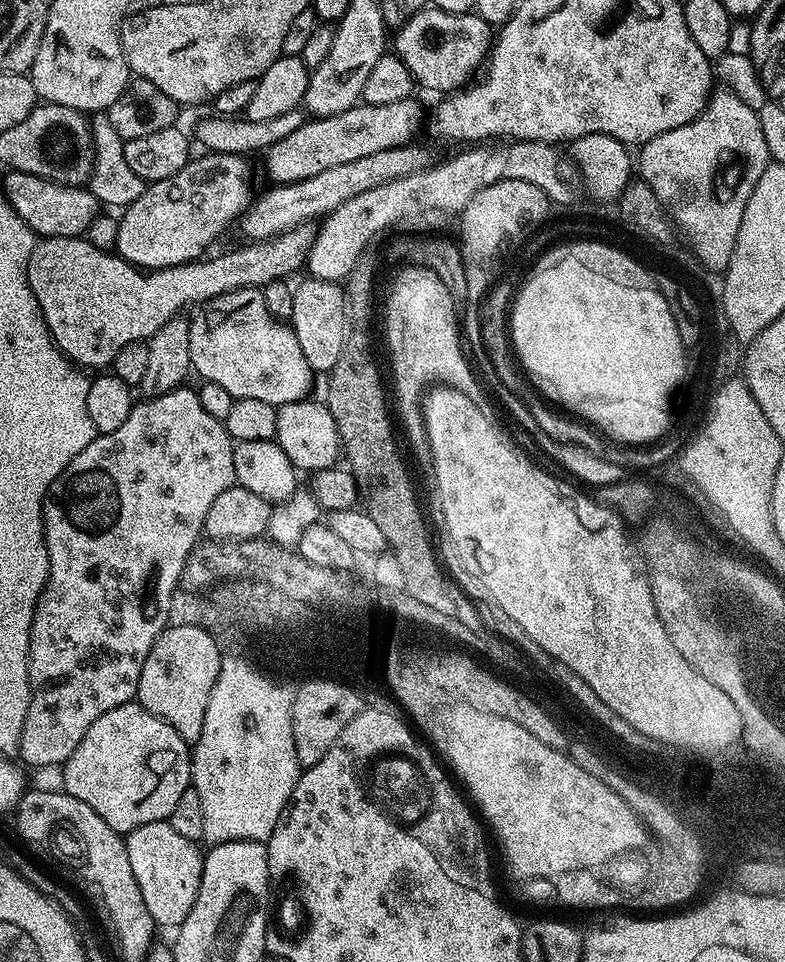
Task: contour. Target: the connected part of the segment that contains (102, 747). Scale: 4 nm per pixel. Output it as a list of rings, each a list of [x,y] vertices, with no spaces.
[[[129,702],[114,710],[106,710],[90,730],[78,742],[74,754],[62,765],[64,772],[63,791],[69,792],[78,802],[86,802],[106,826],[115,832],[127,834],[138,830],[138,826],[146,826],[150,822],[167,820],[178,803],[178,798],[192,783],[192,757],[190,746],[176,730],[166,722],[162,722],[150,710],[146,710],[139,702]]]

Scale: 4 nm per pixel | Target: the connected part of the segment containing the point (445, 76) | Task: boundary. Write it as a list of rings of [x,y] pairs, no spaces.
[[[426,6],[414,12],[407,20],[409,21],[396,38],[394,50],[400,60],[406,62],[407,68],[411,70],[413,79],[419,87],[422,85],[432,92],[455,93],[470,82],[468,80],[475,74],[482,62],[487,61],[491,53],[494,44],[493,27],[475,13],[456,15],[435,6]]]

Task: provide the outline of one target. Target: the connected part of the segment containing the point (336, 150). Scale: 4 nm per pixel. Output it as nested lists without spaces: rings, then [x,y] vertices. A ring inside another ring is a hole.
[[[416,98],[386,102],[386,106],[361,102],[338,116],[305,122],[298,130],[294,130],[294,134],[267,149],[268,174],[277,185],[296,184],[300,180],[314,178],[314,174],[322,174],[322,170],[330,166],[358,162],[358,158],[378,154],[378,150],[411,145],[423,124],[424,108]]]

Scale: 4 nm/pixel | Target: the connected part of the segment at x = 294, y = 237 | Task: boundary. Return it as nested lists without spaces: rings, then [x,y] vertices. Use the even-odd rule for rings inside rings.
[[[312,222],[299,224],[296,228],[286,230],[281,236],[273,236],[271,240],[248,242],[250,244],[244,244],[241,248],[236,248],[233,252],[228,252],[225,256],[218,256],[214,260],[201,258],[190,264],[179,264],[173,268],[157,268],[148,271],[141,270],[137,268],[135,264],[128,263],[128,261],[119,254],[111,254],[109,252],[98,250],[98,246],[94,246],[87,240],[87,238],[78,236],[45,236],[37,239],[34,250],[30,254],[30,262],[28,263],[28,281],[30,282],[30,290],[34,290],[34,298],[38,298],[38,306],[42,310],[42,318],[46,322],[48,332],[52,335],[52,341],[60,347],[61,352],[72,360],[74,364],[83,366],[85,369],[100,368],[96,370],[104,370],[111,365],[114,354],[118,354],[118,350],[122,350],[122,346],[126,346],[127,343],[134,342],[135,340],[142,340],[145,342],[151,340],[153,334],[160,329],[167,320],[170,320],[173,316],[181,313],[184,310],[182,308],[186,304],[192,304],[198,300],[200,300],[199,302],[207,302],[212,300],[215,296],[233,292],[238,288],[263,289],[264,285],[274,282],[275,280],[291,277],[291,272],[296,272],[299,268],[303,269],[308,263],[308,253],[311,252],[312,246],[315,244],[318,235],[318,228],[315,228],[315,226],[316,224]]]

